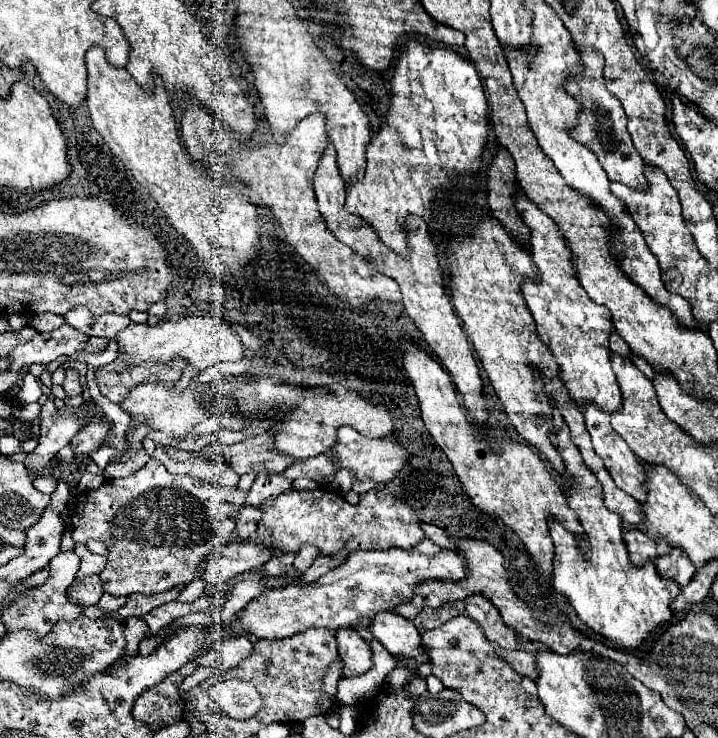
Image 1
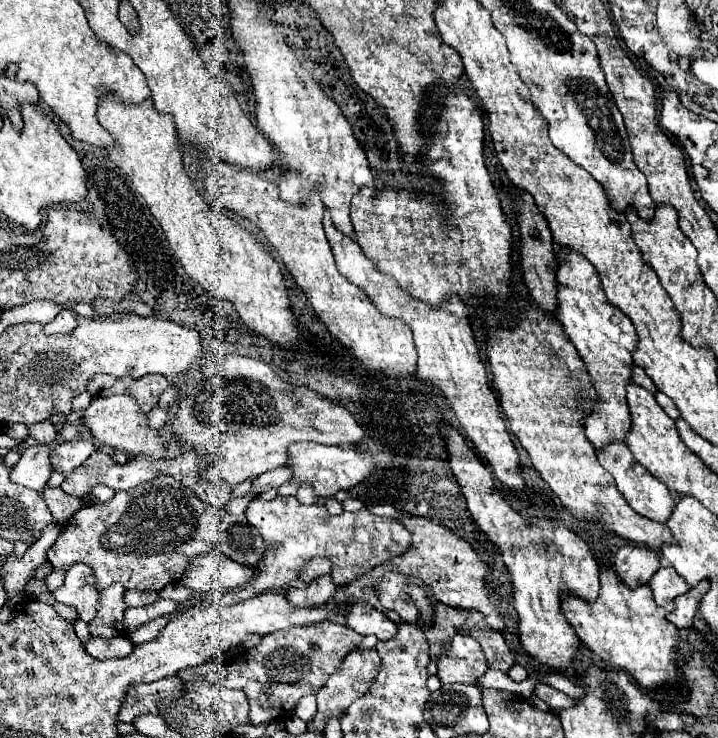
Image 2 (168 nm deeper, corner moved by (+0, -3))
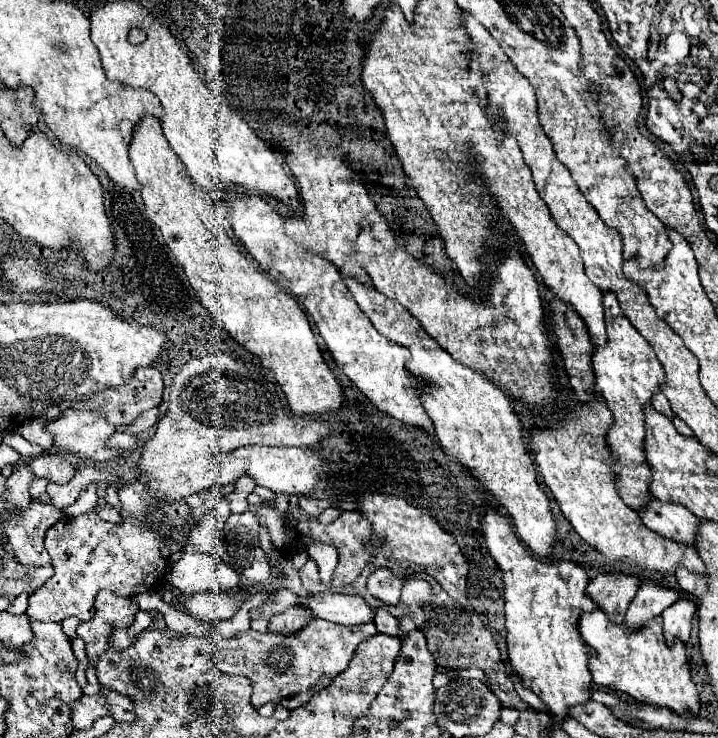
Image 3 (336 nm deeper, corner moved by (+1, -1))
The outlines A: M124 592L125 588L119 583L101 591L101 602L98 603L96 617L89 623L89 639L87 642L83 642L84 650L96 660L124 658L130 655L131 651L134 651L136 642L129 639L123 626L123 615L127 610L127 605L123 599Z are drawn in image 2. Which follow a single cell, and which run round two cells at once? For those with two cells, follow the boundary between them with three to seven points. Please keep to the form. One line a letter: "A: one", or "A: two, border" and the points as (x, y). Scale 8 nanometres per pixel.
A: two, border (124, 634), (112, 637), (89, 635)

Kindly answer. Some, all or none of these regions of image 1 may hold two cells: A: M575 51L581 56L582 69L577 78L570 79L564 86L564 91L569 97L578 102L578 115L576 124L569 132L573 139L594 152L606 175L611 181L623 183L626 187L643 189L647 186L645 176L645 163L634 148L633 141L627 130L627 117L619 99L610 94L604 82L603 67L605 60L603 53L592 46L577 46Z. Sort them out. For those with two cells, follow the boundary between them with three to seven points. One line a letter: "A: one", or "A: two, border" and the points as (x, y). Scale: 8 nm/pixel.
A: one

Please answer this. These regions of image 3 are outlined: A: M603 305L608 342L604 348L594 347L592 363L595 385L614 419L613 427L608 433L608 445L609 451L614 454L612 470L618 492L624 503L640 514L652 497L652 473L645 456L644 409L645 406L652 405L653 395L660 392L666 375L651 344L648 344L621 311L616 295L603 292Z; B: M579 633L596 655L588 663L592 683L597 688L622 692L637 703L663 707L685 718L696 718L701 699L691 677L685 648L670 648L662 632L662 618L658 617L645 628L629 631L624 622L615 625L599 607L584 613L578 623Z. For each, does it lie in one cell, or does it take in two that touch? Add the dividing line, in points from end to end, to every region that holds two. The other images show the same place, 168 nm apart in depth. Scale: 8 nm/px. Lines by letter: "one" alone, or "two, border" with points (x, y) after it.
A: one
B: one

